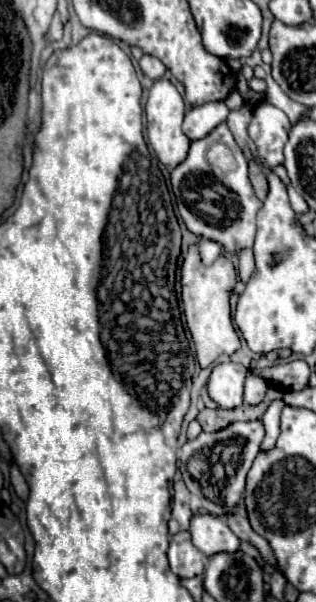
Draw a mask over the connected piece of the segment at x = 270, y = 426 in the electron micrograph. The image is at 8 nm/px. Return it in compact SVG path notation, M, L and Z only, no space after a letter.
M282 399L274 400L263 414L261 421L267 433L261 449L271 449L275 445L280 434L280 414L284 406Z

